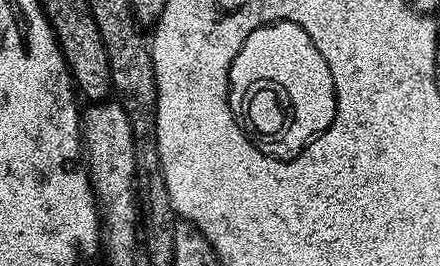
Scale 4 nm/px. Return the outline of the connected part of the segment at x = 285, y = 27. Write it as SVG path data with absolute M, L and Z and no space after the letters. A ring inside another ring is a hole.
M292 22L259 26L241 44L227 74L231 110L255 147L270 158L297 157L335 119L333 72L309 32Z

